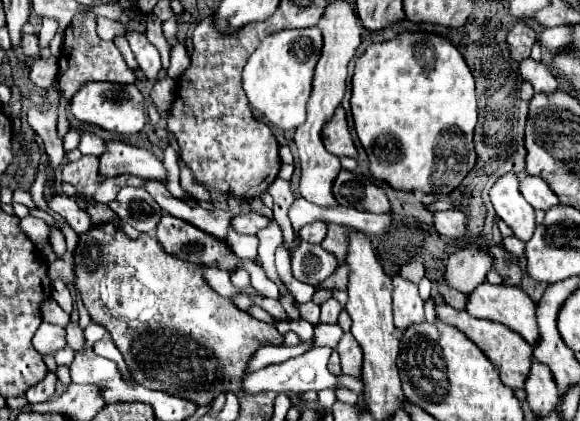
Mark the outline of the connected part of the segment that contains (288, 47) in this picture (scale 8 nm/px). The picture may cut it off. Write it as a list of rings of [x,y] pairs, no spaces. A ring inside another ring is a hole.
[[[319,28],[281,30],[269,34],[247,60],[243,68],[243,90],[251,106],[277,128],[295,130],[305,122],[305,104],[311,94],[313,70],[321,56],[321,48],[323,38]]]

